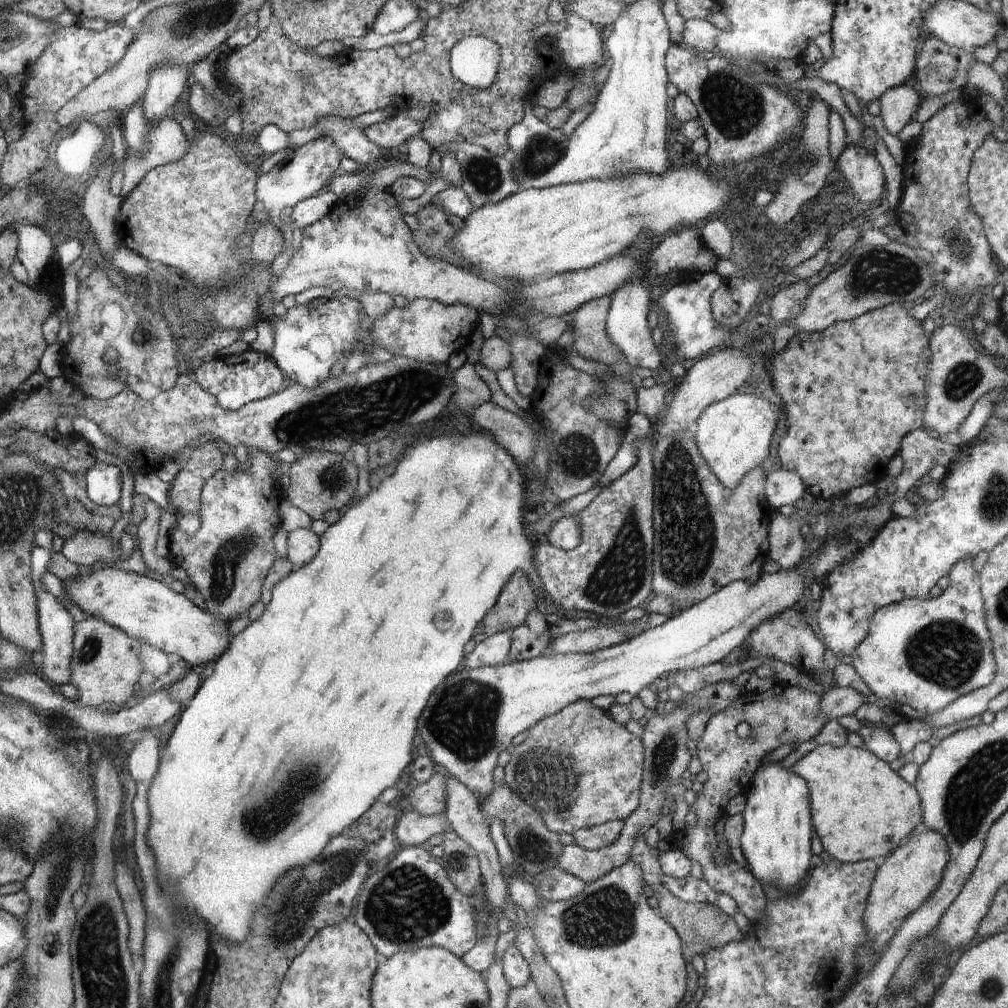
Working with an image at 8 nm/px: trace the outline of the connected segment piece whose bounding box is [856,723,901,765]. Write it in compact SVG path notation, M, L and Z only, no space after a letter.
M862 724L856 732L864 741L867 750L876 754L880 760L888 765L901 756L901 749L890 730L878 728L876 725Z

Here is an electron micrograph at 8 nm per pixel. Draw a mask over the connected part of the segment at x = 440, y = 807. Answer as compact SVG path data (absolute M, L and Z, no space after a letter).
M435 773L426 783L420 783L412 788L408 802L417 814L436 815L445 810L445 776Z

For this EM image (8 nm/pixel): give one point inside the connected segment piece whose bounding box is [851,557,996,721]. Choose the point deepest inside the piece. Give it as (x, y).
(919, 655)

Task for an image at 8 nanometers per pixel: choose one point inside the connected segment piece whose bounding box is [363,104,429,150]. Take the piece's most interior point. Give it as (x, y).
(394, 132)

